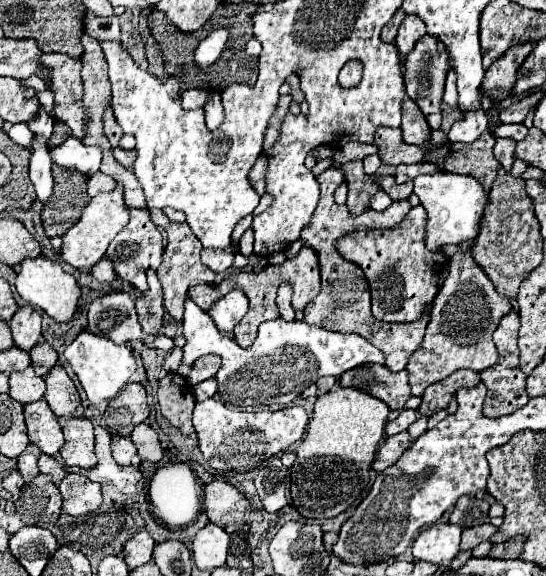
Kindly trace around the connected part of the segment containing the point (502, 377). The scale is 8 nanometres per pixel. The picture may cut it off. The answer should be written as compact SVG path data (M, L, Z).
M515 311L507 313L497 331L495 331L495 345L497 345L497 351L499 351L499 359L493 367L485 369L481 375L481 381L487 385L487 399L485 399L485 405L483 405L483 413L489 415L489 417L503 417L507 413L513 413L521 407L527 405L529 401L529 395L527 395L527 387L525 387L525 381L527 381L527 375L519 369L519 349L517 349L517 329L519 329L519 315Z

